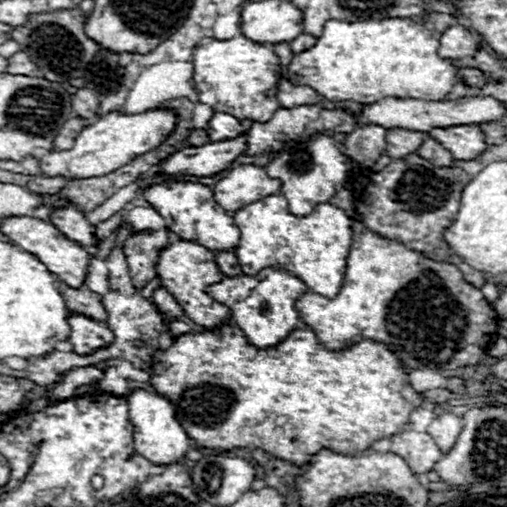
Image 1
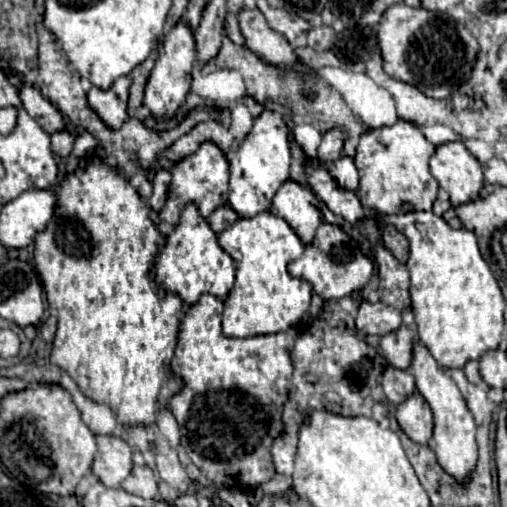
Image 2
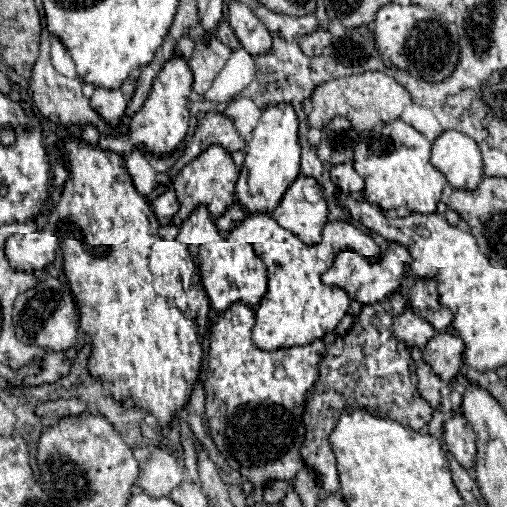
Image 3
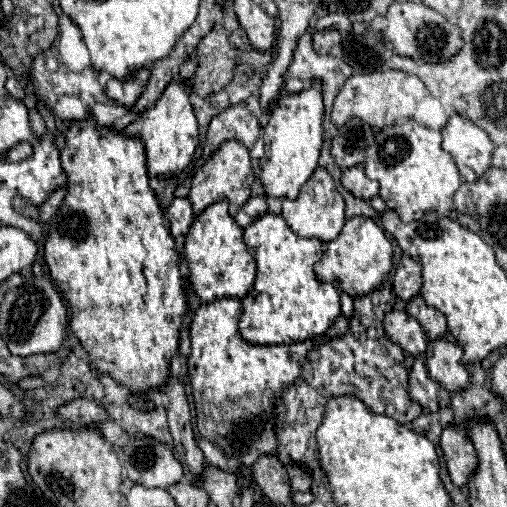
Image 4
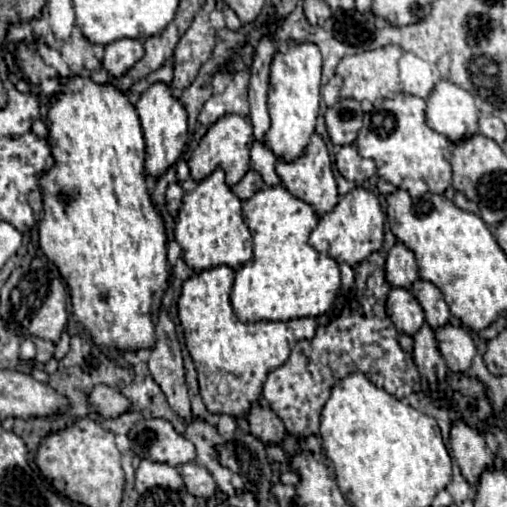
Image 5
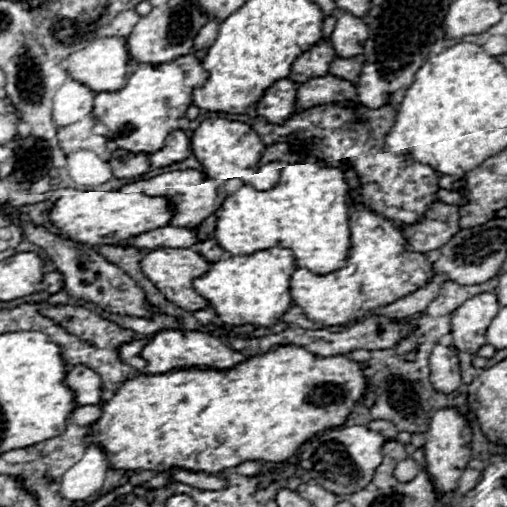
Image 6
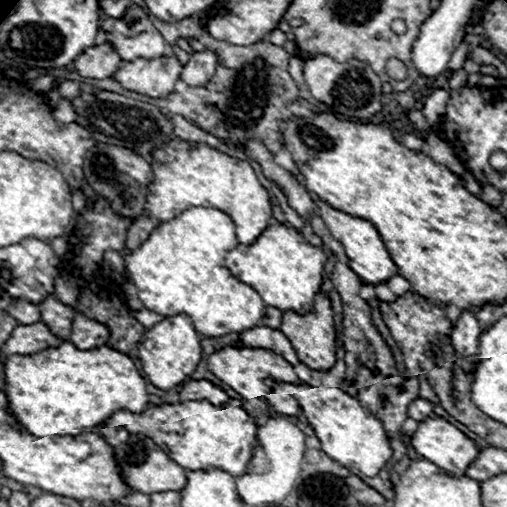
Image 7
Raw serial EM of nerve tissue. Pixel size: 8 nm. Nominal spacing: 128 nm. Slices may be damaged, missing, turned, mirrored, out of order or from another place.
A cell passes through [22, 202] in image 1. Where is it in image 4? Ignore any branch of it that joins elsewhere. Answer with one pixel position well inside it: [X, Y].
[187, 71]

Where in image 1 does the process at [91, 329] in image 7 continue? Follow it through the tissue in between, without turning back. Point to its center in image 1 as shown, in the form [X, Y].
[289, 95]

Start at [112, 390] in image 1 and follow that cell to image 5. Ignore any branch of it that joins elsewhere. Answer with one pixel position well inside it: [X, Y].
[163, 118]

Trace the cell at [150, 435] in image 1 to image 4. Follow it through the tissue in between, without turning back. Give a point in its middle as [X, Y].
[8, 251]

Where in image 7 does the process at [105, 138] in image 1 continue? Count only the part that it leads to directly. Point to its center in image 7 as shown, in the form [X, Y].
[436, 439]

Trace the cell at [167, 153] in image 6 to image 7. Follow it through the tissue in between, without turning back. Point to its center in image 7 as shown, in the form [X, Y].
[197, 389]

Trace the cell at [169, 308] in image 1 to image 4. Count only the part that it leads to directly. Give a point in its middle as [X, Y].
[181, 215]

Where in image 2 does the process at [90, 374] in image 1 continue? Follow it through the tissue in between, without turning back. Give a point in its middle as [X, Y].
[48, 114]

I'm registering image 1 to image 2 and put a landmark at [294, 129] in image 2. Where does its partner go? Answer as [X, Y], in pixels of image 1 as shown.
[165, 160]

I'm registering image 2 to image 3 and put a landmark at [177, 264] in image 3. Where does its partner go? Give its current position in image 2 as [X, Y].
[146, 250]

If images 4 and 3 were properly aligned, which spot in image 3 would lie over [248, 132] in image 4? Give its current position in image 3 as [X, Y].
[235, 130]

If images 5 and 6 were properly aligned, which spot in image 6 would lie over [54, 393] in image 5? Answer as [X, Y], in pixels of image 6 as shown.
[434, 440]

